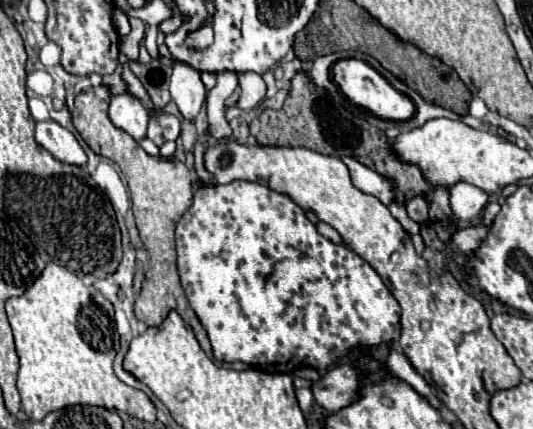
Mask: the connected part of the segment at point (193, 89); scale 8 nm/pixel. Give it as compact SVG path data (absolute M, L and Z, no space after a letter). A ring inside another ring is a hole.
M176 61L170 81L170 95L178 109L182 111L182 115L194 121L206 99L206 87L200 79L200 71L192 69L186 63Z

